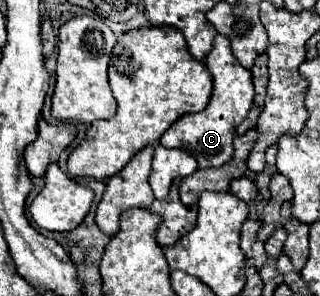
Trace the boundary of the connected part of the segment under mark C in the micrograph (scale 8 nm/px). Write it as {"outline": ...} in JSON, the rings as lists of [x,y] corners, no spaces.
{"outline":[[[216,36],[210,54],[206,56],[206,68],[212,72],[214,90],[210,96],[208,106],[198,114],[188,114],[178,118],[160,138],[160,144],[166,148],[180,148],[198,160],[200,168],[218,168],[232,158],[232,138],[236,134],[236,126],[246,118],[252,98],[254,98],[254,84],[252,72],[246,70],[232,54],[230,40],[224,36]]]}

